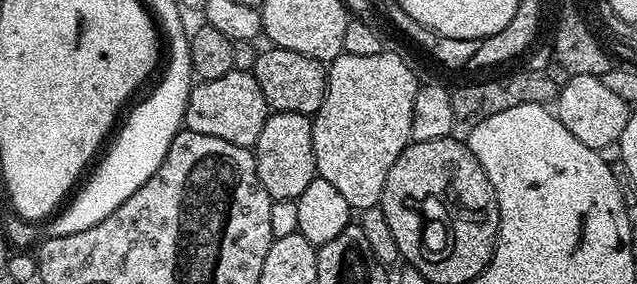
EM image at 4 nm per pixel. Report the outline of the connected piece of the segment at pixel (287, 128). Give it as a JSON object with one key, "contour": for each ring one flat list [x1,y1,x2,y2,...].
{"contour":[[270,113,265,119,263,133,259,133,255,154,259,181,272,199,297,200,303,189,307,189,307,185,311,185,311,181,318,178,313,148,313,121,303,113]]}

